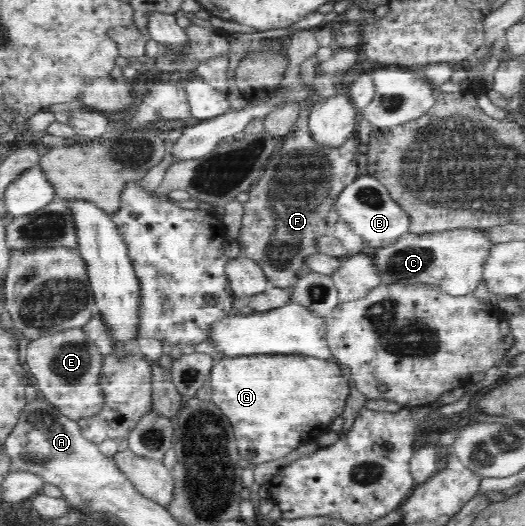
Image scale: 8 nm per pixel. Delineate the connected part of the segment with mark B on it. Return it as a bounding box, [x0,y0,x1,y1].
[334,175,410,248]

